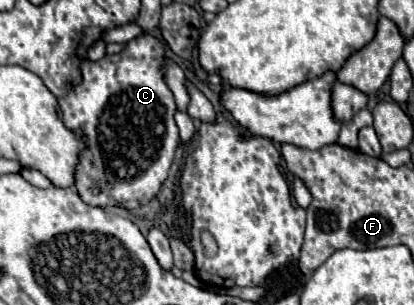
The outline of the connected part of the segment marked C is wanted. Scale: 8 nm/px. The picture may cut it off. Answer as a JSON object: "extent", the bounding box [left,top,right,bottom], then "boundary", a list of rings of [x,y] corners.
{"extent":[59,35,177,209],"boundary":[[[151,35],[131,39],[117,55],[105,55],[99,61],[85,61],[81,65],[83,83],[59,99],[65,125],[87,137],[87,149],[75,171],[77,191],[85,203],[95,207],[137,209],[139,205],[149,203],[167,179],[177,149],[177,125],[173,119],[173,93],[165,83],[165,59],[167,55],[161,39]]]}

